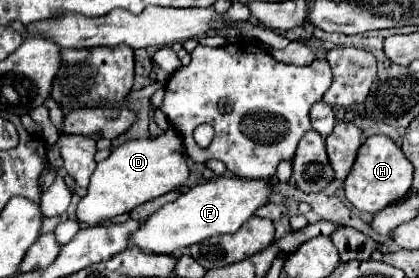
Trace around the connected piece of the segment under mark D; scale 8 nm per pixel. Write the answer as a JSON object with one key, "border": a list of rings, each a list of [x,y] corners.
{"border":[[[169,129],[163,137],[135,139],[113,149],[105,161],[97,163],[97,169],[91,175],[87,195],[81,197],[77,205],[77,221],[81,225],[95,227],[105,221],[111,221],[121,213],[133,211],[137,205],[143,205],[155,197],[161,197],[181,187],[189,177],[185,151],[181,143],[183,141],[179,133],[175,129]]]}

